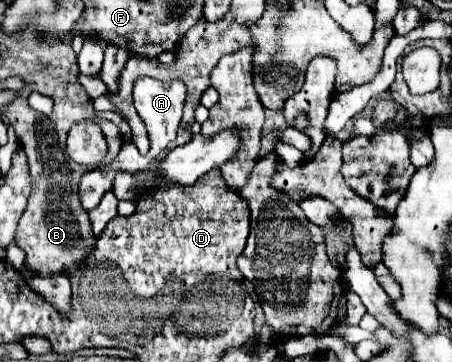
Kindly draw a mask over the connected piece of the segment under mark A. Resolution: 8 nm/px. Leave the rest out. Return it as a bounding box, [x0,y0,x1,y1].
[134,78,186,164]

